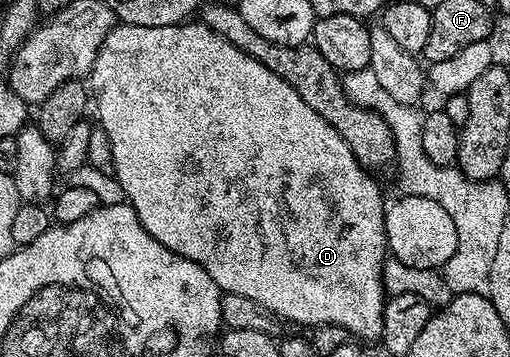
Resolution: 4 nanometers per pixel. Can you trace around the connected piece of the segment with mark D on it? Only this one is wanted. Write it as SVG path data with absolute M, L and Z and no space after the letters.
M186 20L175 26L160 26L159 28L126 26L124 24L114 25L113 31L109 33L107 40L103 40L103 44L95 56L95 64L91 73L88 75L87 82L91 87L92 105L94 107L97 105L97 118L101 121L99 123L99 129L106 133L107 140L110 141L111 159L114 160L113 176L122 185L122 190L125 193L124 201L132 206L134 212L139 216L143 228L147 228L147 232L151 236L155 236L155 240L159 240L159 244L163 244L163 248L167 248L171 252L175 252L179 256L183 256L187 260L199 264L205 269L207 276L211 276L211 280L215 280L217 287L224 293L247 296L247 300L255 300L255 304L267 308L271 313L276 314L278 319L285 321L286 318L289 322L298 322L299 325L307 326L307 328L314 328L321 325L339 325L354 339L380 339L381 333L383 332L383 312L385 311L387 301L385 285L381 279L383 264L387 257L387 243L385 241L385 208L387 198L381 195L381 186L373 179L376 177L370 171L366 170L361 165L361 161L351 152L347 140L343 140L343 136L339 136L337 129L331 124L327 124L327 120L323 120L323 116L319 116L319 112L315 112L315 108L311 108L311 104L307 104L303 100L303 96L299 96L299 92L295 92L295 88L291 88L291 84L287 84L287 80L275 76L275 72L271 72L271 68L259 64L259 60L255 60L247 52L235 48L235 44L231 44L231 40L219 36L219 32L215 32L210 26L204 25L197 20Z

